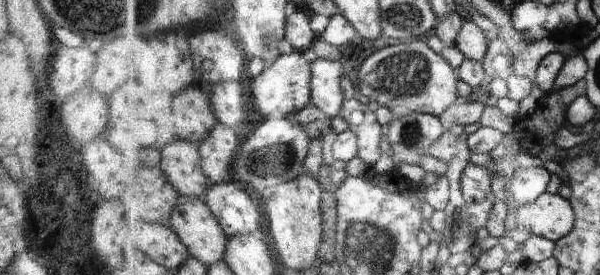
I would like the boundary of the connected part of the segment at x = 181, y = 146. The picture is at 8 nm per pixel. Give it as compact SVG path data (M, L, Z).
M179 139L164 147L162 155L160 166L178 192L204 198L212 182L204 170L201 145Z

